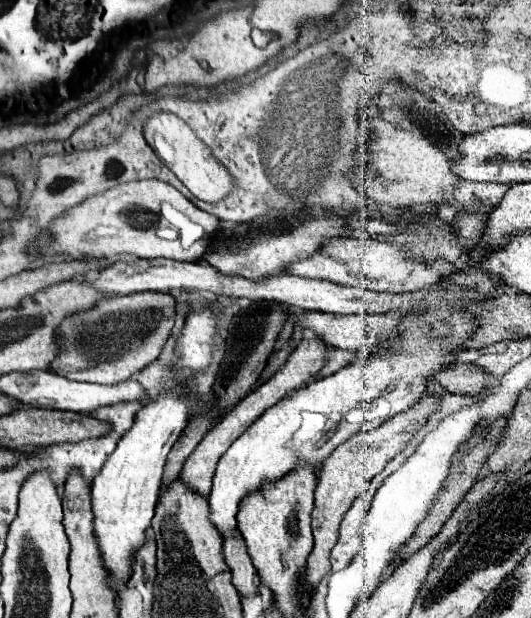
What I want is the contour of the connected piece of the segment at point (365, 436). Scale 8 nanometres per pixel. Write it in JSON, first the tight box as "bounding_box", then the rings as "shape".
{"bounding_box":[303,396,439,592],"shape":[[[427,396],[427,398],[419,400],[413,408],[393,416],[389,422],[381,424],[379,428],[355,434],[353,438],[349,438],[347,442],[337,446],[333,450],[333,454],[323,462],[319,484],[315,490],[315,508],[311,512],[311,528],[313,528],[315,544],[307,558],[307,570],[303,576],[305,578],[303,584],[305,584],[307,592],[313,592],[319,586],[319,582],[323,580],[323,576],[331,570],[329,552],[339,538],[339,524],[341,524],[345,512],[349,510],[349,506],[353,504],[353,500],[363,490],[369,488],[373,476],[377,476],[397,452],[401,452],[401,448],[413,438],[413,432],[419,430],[423,426],[423,422],[427,420],[427,416],[431,412],[435,412],[437,408],[439,408],[439,400],[433,396]]]}

